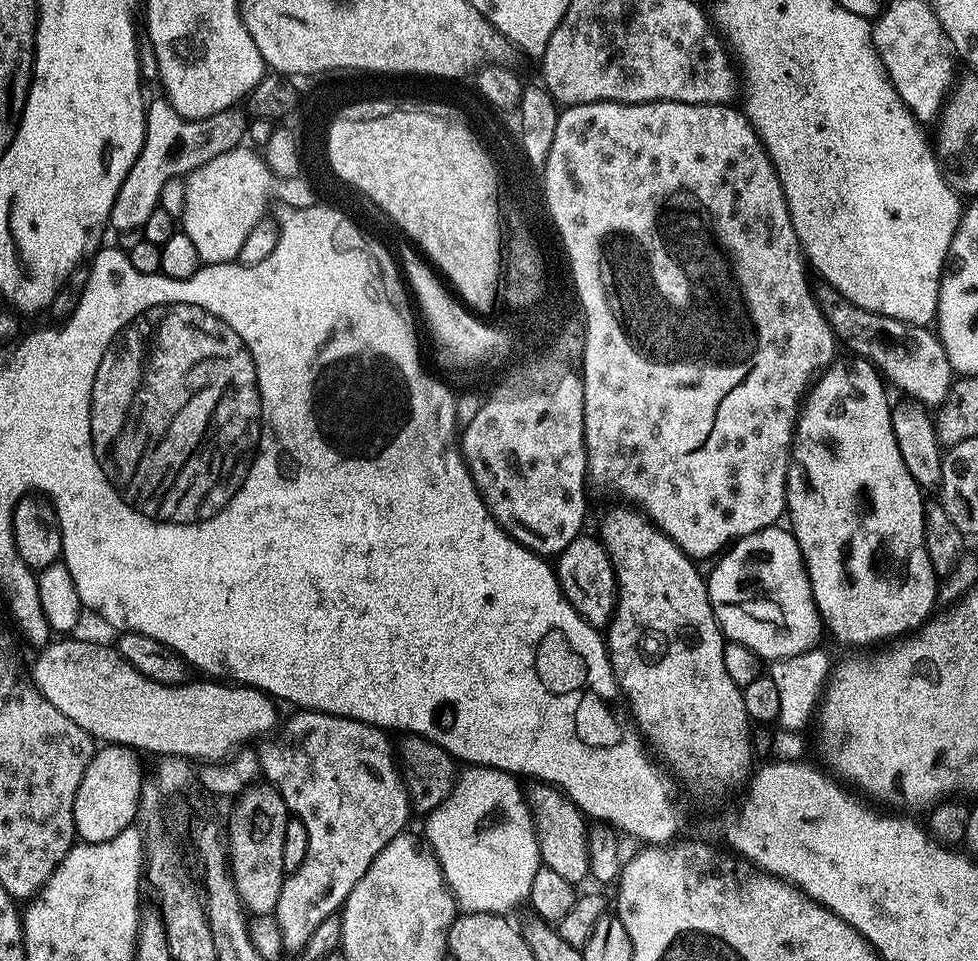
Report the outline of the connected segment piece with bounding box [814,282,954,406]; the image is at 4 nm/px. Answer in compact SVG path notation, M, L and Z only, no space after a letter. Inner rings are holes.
M825 282L818 284L814 288L816 304L831 326L832 335L842 342L843 347L845 344L853 348L857 357L870 361L889 385L897 384L904 391L905 397L913 398L925 406L944 403L954 383L954 369L948 361L944 343L935 331L862 310L850 303L834 286Z

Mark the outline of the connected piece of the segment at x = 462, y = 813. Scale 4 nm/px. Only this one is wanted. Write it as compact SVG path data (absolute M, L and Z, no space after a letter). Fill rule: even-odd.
M479 766L465 767L457 775L456 784L450 794L426 817L427 843L438 858L444 881L448 884L461 913L508 914L511 913L511 908L518 907L520 903L523 905L528 899L534 874L538 874L542 865L534 822L522 788L520 792L519 783L521 784L521 781L511 772Z

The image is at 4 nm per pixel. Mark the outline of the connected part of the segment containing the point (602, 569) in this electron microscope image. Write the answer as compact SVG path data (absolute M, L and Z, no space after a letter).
M581 534L555 557L556 577L565 598L574 606L574 610L593 628L600 630L612 619L612 613L618 599L616 572L612 568L612 557L608 549L595 535Z

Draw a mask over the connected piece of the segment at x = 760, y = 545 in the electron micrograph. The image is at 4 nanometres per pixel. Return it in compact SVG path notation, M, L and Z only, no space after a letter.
M780 527L763 528L735 541L715 561L716 569L706 576L708 597L716 621L720 623L720 631L731 643L741 644L757 652L764 662L775 662L787 656L813 651L819 645L816 643L820 640L820 628L822 632L820 611L816 608L816 598L800 547L791 531L787 527Z

